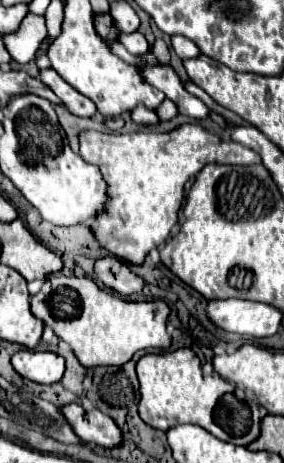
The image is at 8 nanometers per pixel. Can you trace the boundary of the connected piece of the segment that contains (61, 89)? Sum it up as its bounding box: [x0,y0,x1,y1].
[40,69,96,117]

